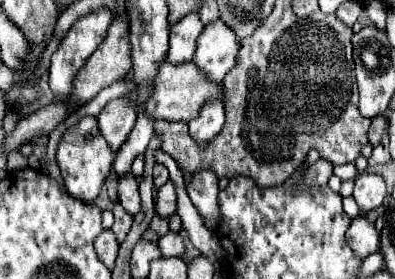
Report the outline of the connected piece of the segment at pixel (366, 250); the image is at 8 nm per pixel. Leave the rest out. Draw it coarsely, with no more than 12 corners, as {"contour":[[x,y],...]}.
{"contour":[[365,215],[347,231],[351,249],[365,259],[379,251],[379,231]]}

